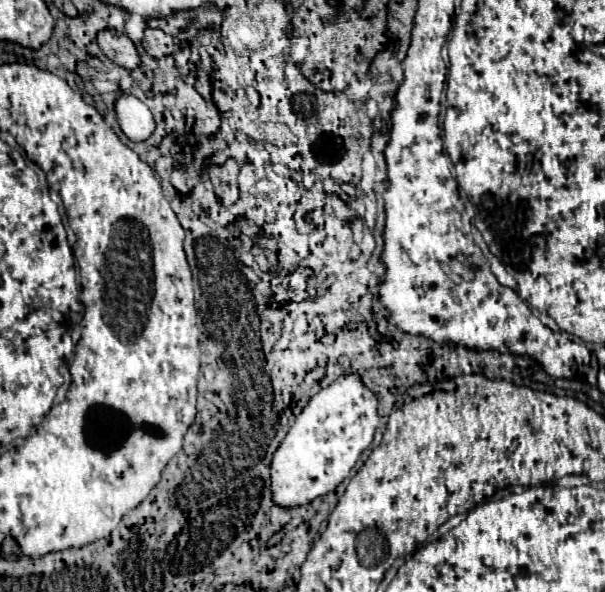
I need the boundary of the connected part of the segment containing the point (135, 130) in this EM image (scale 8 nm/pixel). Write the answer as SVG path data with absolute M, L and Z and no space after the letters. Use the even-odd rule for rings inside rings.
M120 94L115 103L115 112L121 131L135 143L149 139L155 131L155 121L149 107L135 95Z

